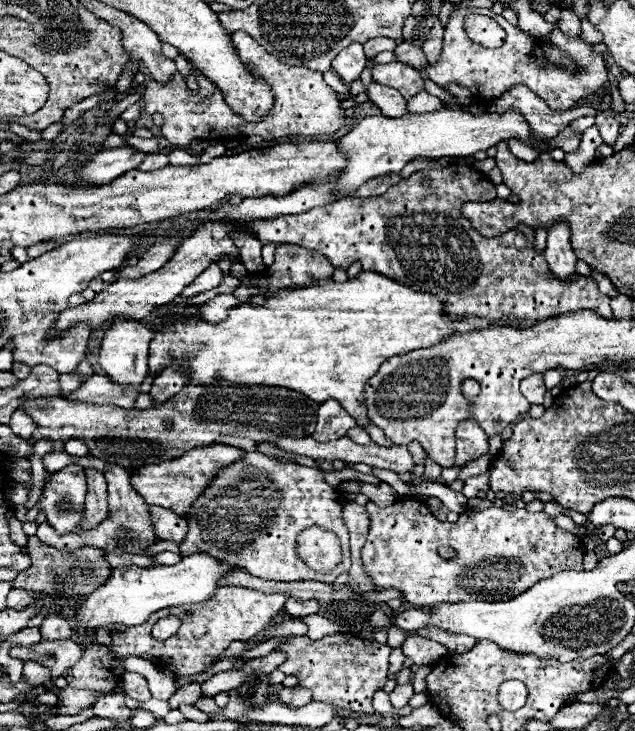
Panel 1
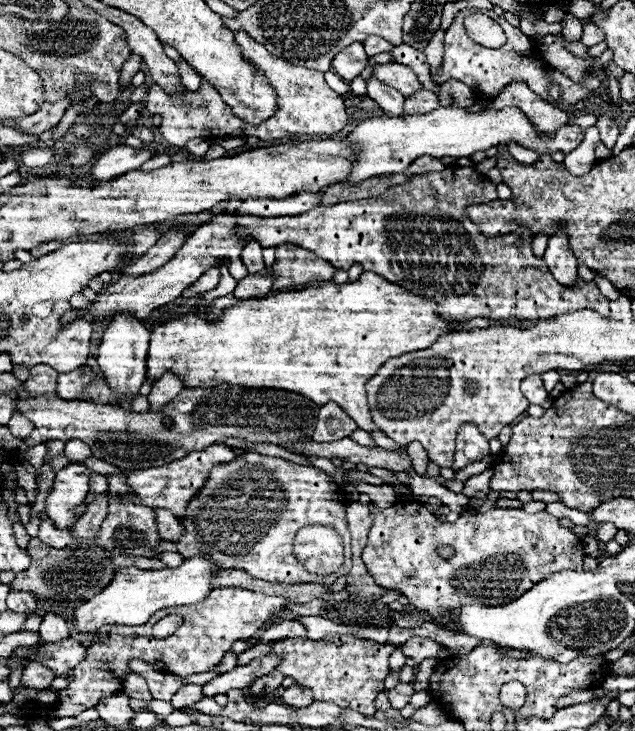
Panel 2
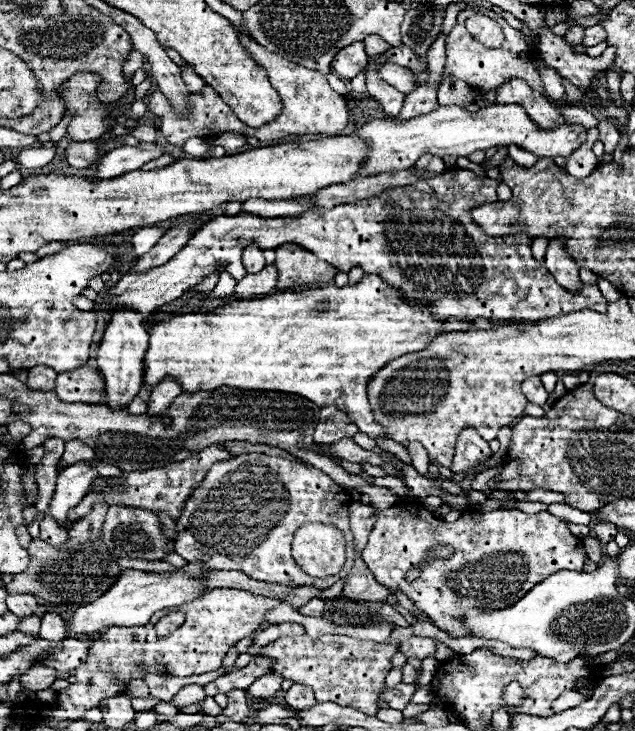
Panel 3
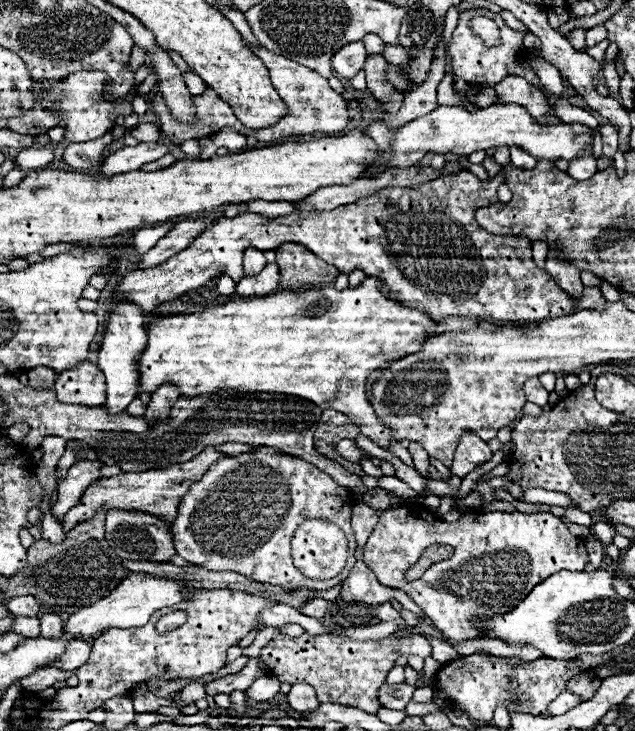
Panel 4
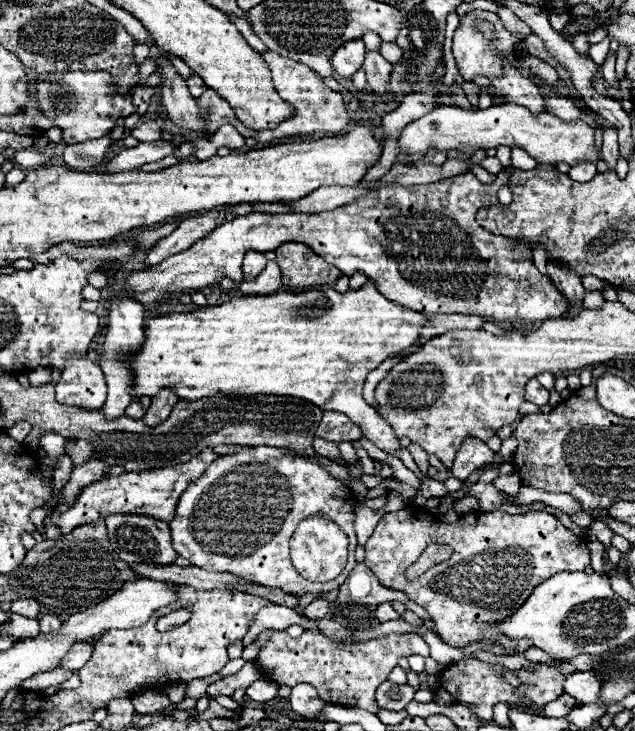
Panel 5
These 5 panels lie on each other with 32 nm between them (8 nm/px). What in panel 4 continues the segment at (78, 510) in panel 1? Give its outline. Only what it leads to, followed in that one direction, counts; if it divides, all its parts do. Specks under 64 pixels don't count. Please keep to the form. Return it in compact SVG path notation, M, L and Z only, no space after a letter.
M84 460L84 462L74 464L68 470L66 478L58 486L58 498L52 504L52 514L56 518L64 516L64 512L68 512L72 506L78 504L80 496L84 494L84 488L88 488L92 482L102 478L102 474L100 474L102 466L104 464L98 460Z

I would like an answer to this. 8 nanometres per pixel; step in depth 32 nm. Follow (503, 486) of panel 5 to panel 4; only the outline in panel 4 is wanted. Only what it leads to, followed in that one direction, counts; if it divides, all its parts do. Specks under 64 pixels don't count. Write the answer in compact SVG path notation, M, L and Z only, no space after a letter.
M496 476L496 478L492 478L492 480L490 480L490 486L496 488L496 490L506 490L506 492L510 492L516 500L522 498L520 488L518 488L510 478L506 478L506 476Z

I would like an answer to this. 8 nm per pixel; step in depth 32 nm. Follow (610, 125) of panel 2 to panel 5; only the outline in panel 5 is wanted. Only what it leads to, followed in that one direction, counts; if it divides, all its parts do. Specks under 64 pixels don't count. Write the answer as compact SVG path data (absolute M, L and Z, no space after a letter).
M604 128L602 160L608 164L608 170L616 170L616 162L618 162L618 136L616 136L616 130L612 130L612 128Z

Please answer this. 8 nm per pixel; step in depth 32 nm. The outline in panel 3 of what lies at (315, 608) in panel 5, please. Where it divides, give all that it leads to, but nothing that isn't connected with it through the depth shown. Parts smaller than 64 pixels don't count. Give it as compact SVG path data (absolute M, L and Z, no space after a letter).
M312 598L308 604L304 604L302 608L298 608L298 612L304 614L304 616L322 616L324 604L326 604L326 600L322 600L322 598Z

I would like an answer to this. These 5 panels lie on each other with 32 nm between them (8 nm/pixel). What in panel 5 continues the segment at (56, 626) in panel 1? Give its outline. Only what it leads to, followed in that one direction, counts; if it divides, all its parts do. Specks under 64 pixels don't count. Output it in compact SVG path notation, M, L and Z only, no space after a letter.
M54 614L42 616L42 618L40 618L40 632L42 632L42 634L48 634L48 632L52 632L52 630L58 630L60 624L62 624L62 622L60 622Z

